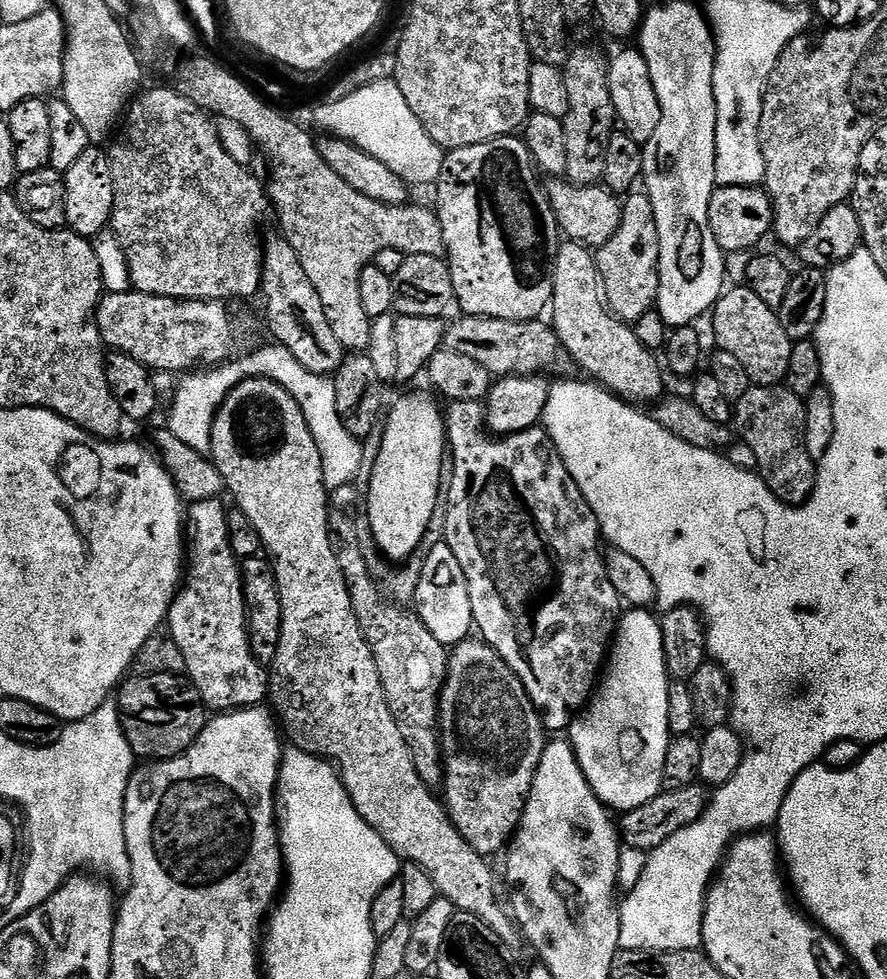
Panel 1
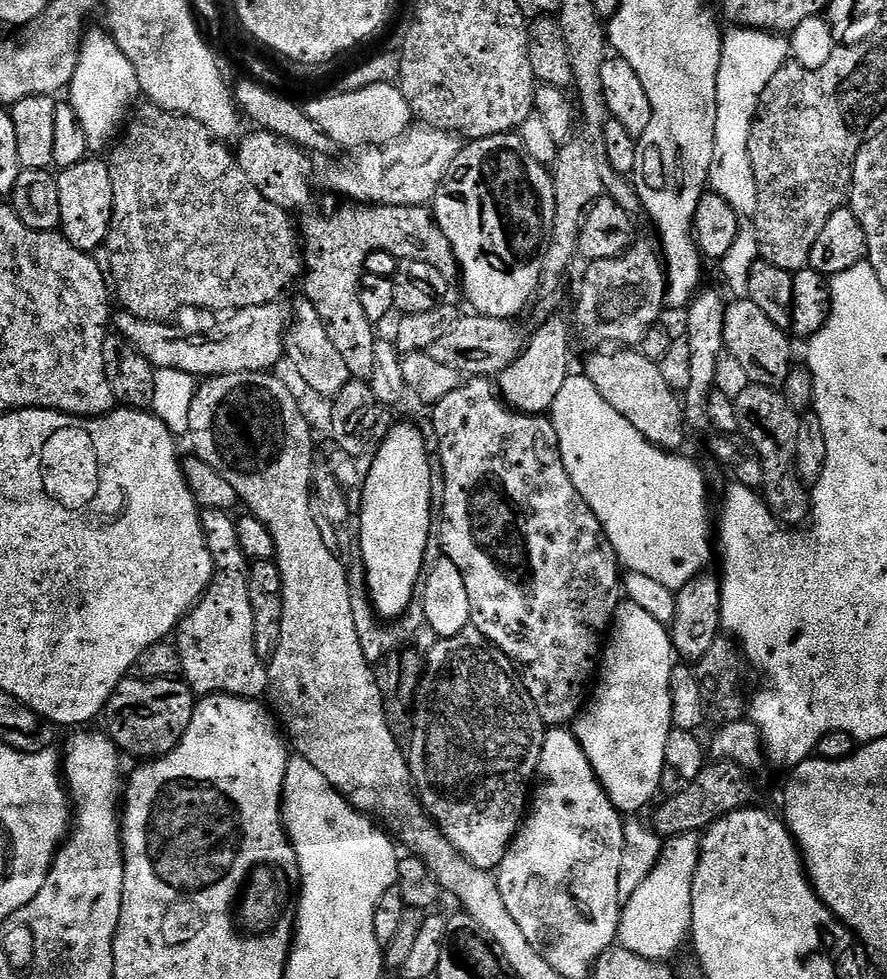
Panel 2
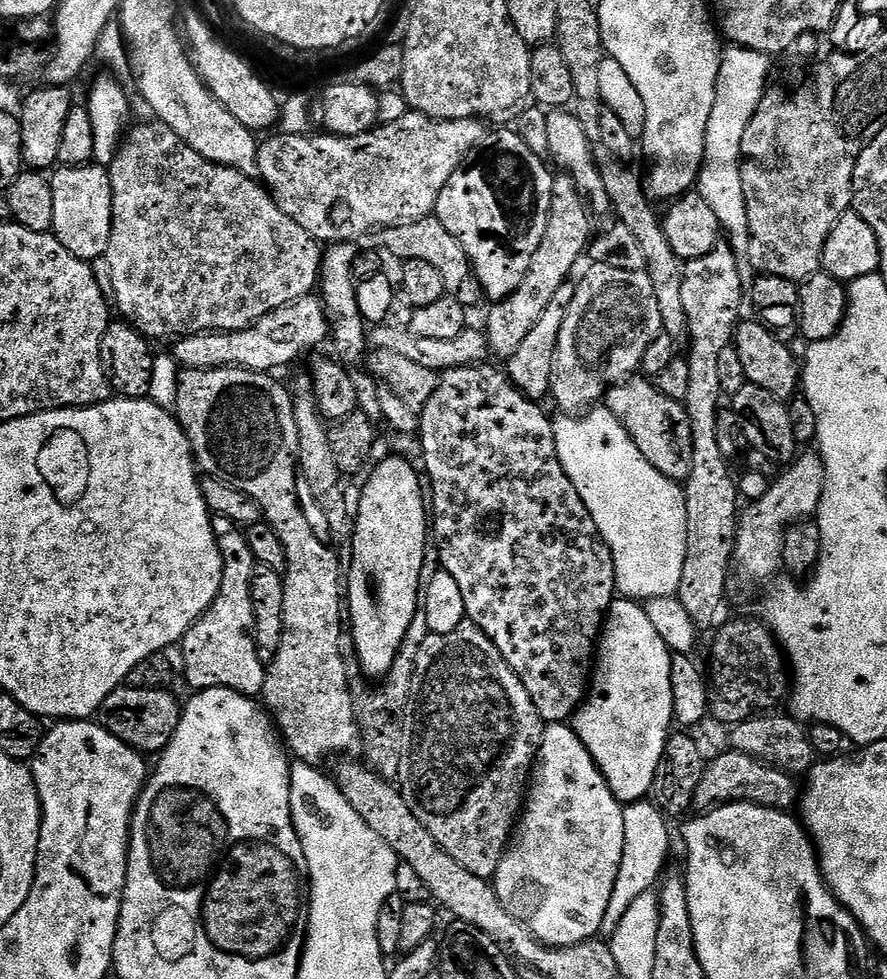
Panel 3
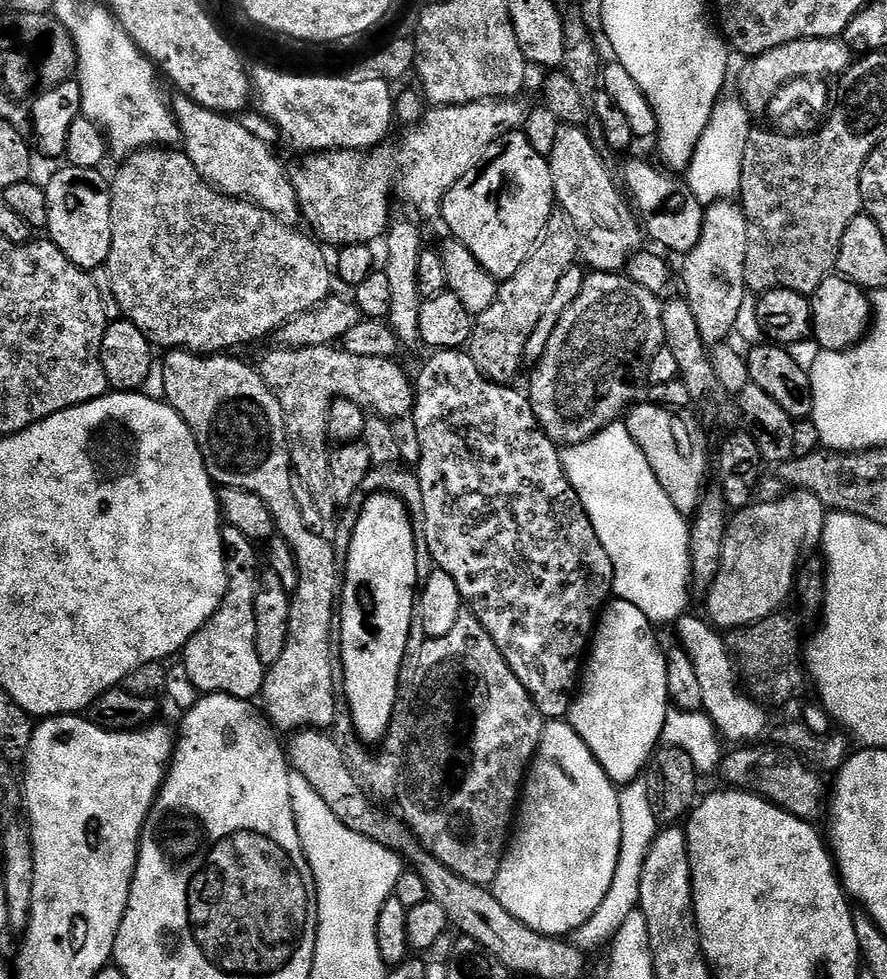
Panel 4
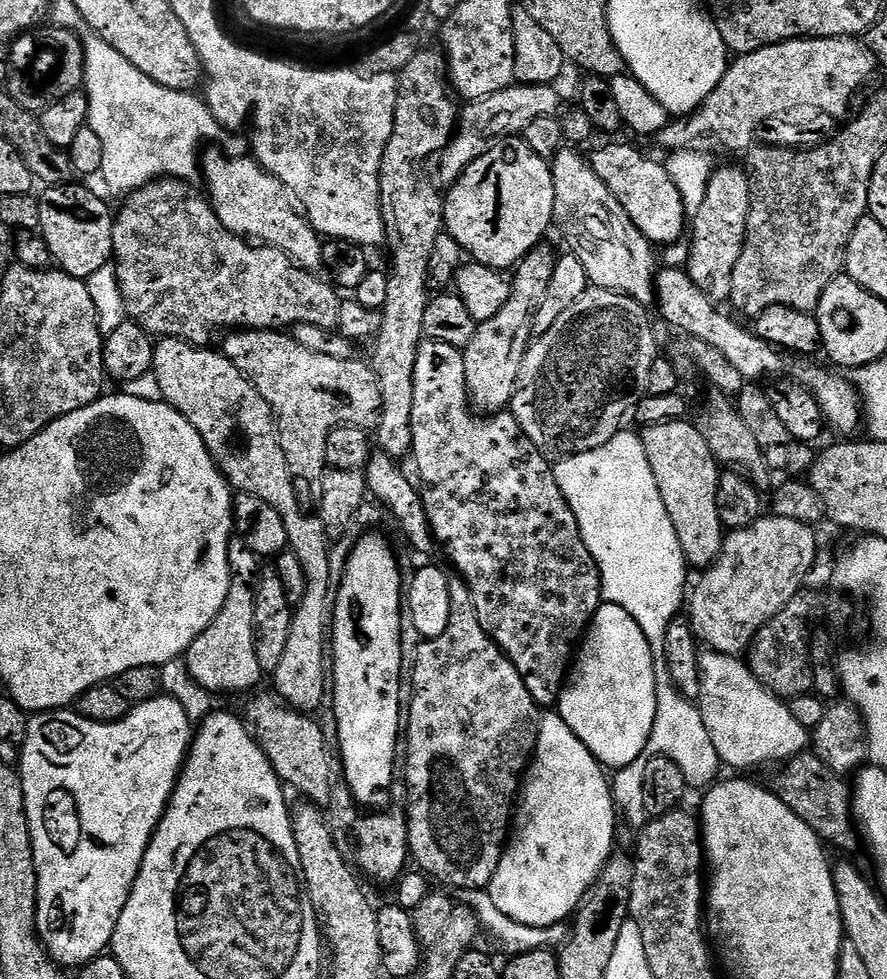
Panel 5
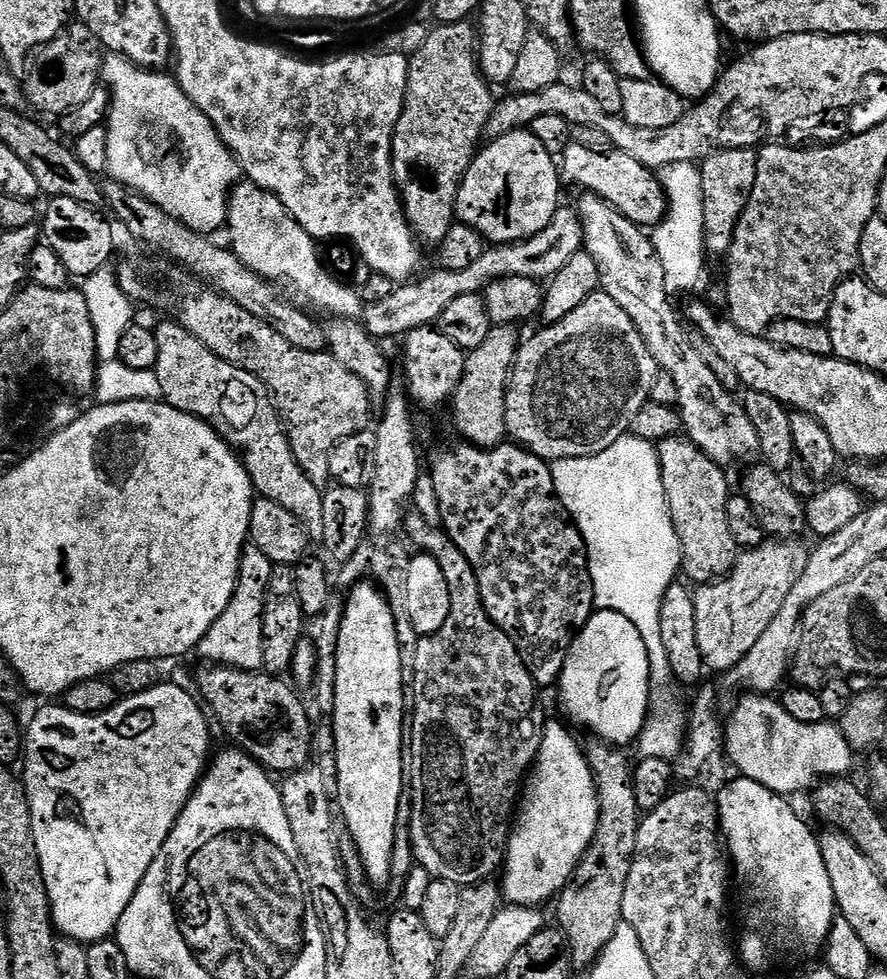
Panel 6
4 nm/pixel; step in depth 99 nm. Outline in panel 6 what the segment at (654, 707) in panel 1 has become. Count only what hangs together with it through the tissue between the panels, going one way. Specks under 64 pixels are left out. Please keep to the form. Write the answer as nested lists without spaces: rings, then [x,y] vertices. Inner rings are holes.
[[[614,610],[593,611],[566,654],[559,688],[569,718],[589,728],[593,737],[613,746],[636,742],[647,722],[650,662],[646,642],[642,642],[634,622]]]

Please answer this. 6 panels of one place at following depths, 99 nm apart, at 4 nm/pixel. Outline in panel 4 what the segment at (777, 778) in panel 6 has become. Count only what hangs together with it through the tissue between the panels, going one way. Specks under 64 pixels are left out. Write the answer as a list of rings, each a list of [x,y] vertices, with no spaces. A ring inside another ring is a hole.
[[[685,614],[676,621],[674,631],[680,635],[679,647],[694,662],[694,675],[702,689],[703,711],[713,720],[719,735],[725,741],[756,742],[768,728],[768,716],[763,707],[748,695],[738,675],[738,665],[721,633],[707,619]]]

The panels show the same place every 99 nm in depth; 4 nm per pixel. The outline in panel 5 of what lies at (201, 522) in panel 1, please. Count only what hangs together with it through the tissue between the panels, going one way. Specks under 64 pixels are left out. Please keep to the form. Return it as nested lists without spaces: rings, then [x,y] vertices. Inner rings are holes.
[[[239,534],[232,537],[228,547],[228,557],[232,567],[232,581],[230,590],[226,594],[226,602],[222,606],[222,610],[218,610],[214,622],[210,622],[210,626],[206,626],[204,633],[190,645],[186,653],[186,661],[188,660],[189,674],[208,692],[249,691],[248,693],[251,693],[253,691],[251,688],[262,679],[256,653],[256,590],[260,586],[262,560],[256,555],[256,551],[244,541],[244,537]]]

